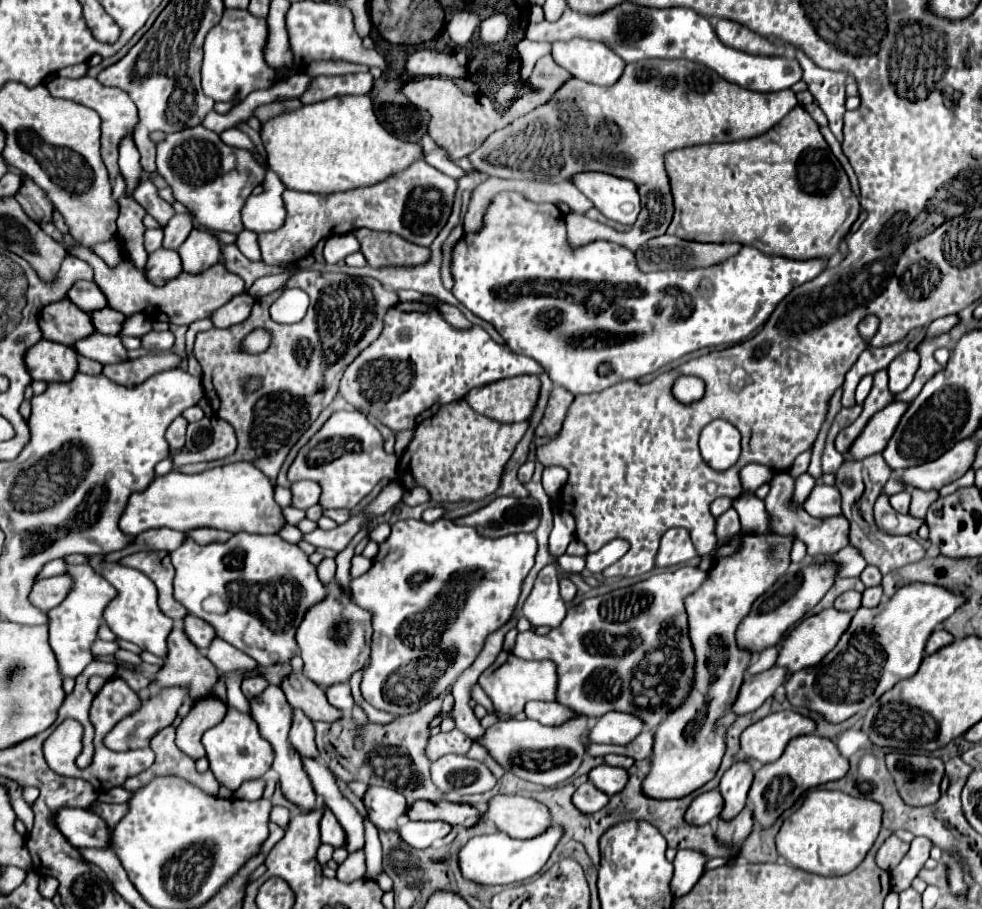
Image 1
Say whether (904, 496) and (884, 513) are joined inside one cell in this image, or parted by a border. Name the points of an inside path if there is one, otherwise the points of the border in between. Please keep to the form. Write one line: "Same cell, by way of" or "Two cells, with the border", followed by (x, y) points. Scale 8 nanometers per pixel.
Two cells, with the border (889, 497), (889, 503), (891, 504), (891, 507), (895, 509), (895, 511), (898, 511), (902, 514), (909, 514)

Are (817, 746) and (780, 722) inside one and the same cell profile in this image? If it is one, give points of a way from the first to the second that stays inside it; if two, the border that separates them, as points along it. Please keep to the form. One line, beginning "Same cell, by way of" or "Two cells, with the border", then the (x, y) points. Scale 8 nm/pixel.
Two cells, with the border (757, 766), (776, 761), (794, 738), (801, 735), (814, 734)

